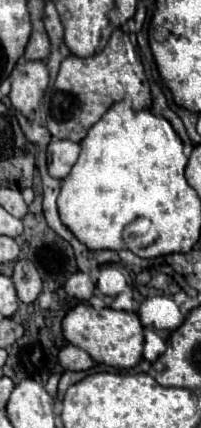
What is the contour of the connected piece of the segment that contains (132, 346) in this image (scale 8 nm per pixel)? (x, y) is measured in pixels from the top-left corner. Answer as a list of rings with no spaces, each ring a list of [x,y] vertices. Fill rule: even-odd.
[[[77,304],[63,318],[63,336],[85,350],[93,360],[113,368],[133,368],[143,356],[143,326],[135,312],[121,312],[113,308],[95,310],[89,304]]]

